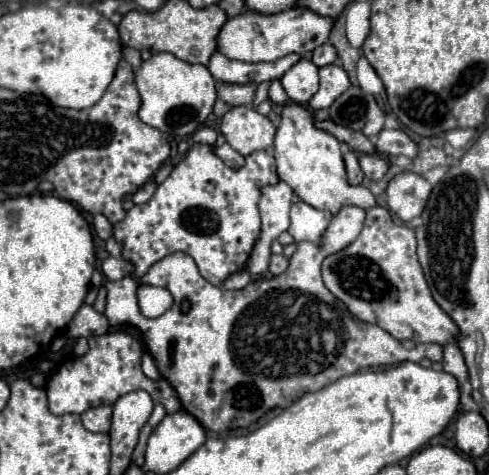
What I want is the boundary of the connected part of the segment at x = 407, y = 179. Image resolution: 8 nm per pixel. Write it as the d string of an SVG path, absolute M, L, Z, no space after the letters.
M403 171L387 185L387 205L405 223L419 217L431 193L431 185L417 173Z

